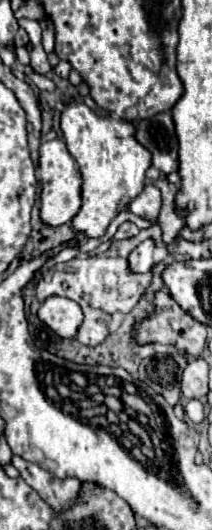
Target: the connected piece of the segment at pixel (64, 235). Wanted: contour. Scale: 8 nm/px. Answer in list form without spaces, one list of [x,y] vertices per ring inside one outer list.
[[[39,202],[37,206],[33,208],[33,214],[31,214],[31,224],[33,224],[33,230],[29,234],[29,240],[21,252],[21,262],[25,260],[31,260],[39,254],[43,254],[45,250],[51,250],[55,246],[59,246],[61,242],[67,242],[73,238],[73,232],[69,226],[59,226],[59,228],[51,228],[51,226],[45,226],[39,218]]]

